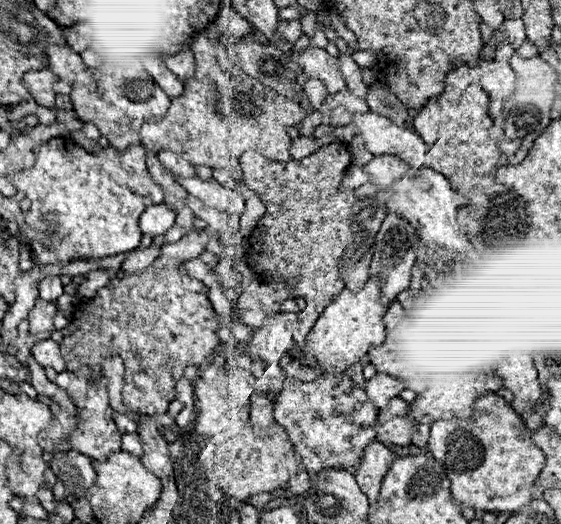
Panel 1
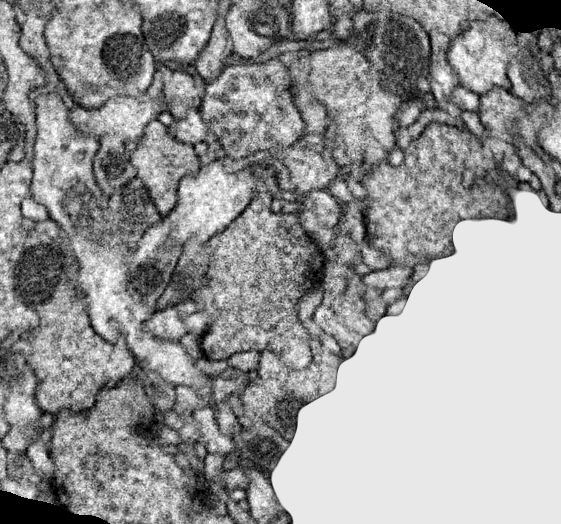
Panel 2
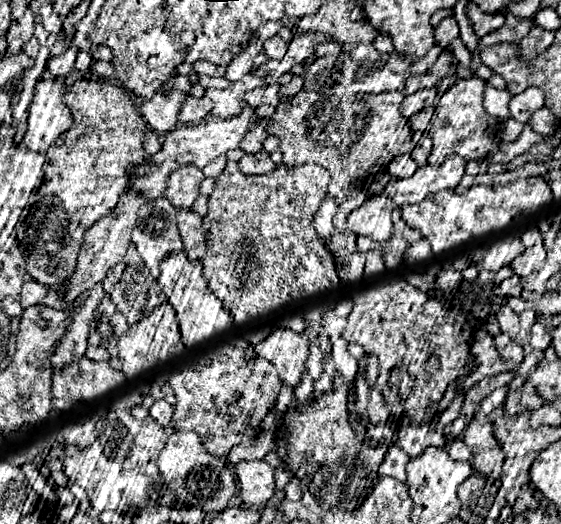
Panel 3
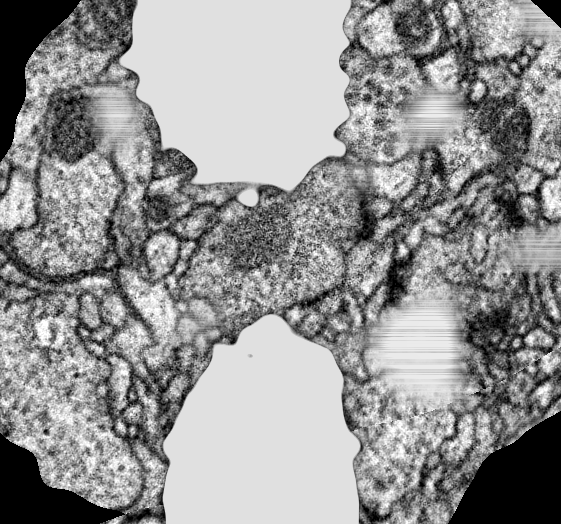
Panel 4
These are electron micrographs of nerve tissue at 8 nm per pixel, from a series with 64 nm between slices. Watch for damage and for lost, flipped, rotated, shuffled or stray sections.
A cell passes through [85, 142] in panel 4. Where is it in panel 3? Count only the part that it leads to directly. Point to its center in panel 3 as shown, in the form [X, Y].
[87, 173]

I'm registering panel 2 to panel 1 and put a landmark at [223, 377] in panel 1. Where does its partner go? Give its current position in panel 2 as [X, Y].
[366, 148]

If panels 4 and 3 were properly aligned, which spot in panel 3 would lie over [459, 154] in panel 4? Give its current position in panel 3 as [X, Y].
[322, 428]

